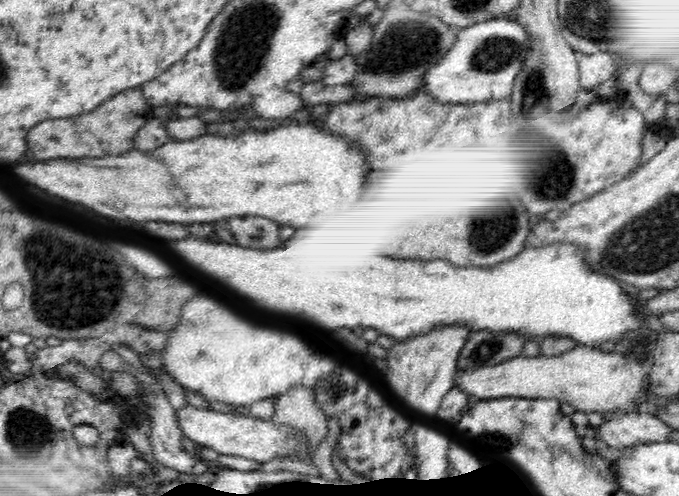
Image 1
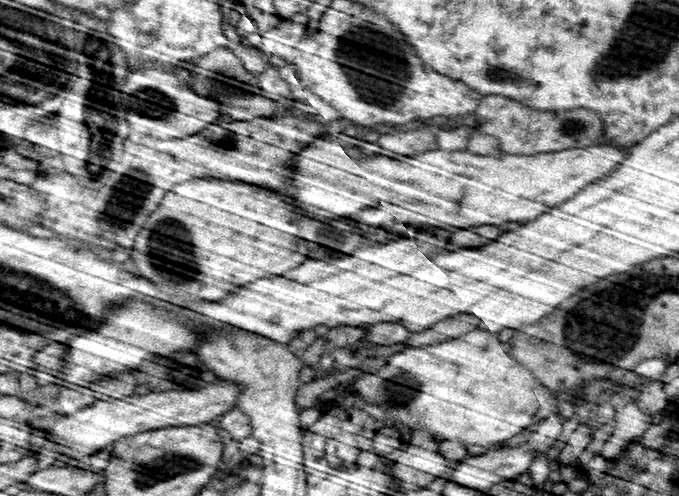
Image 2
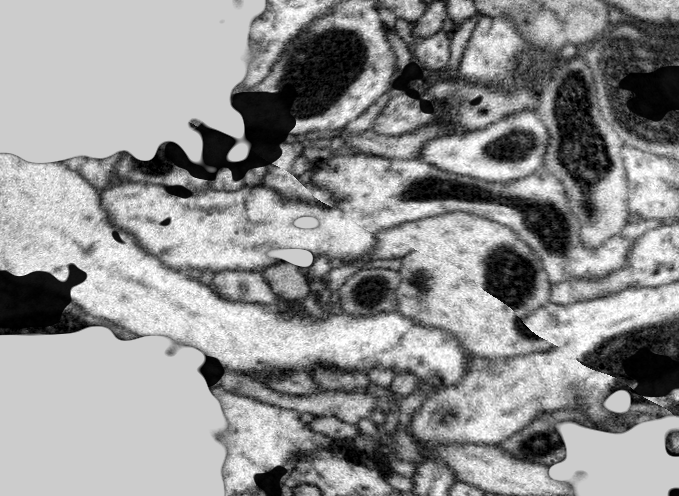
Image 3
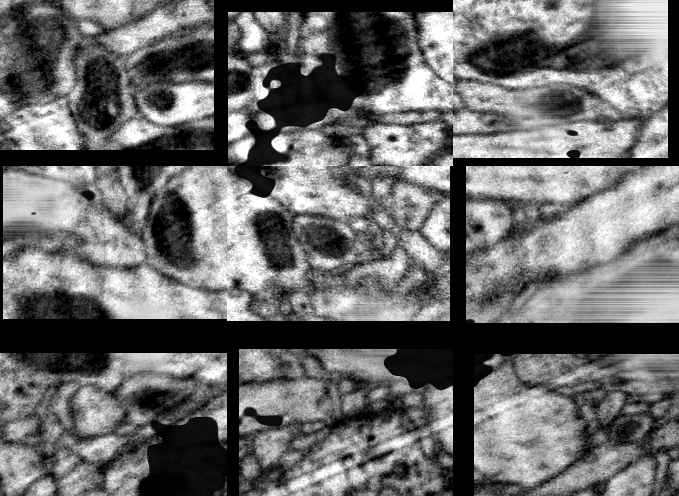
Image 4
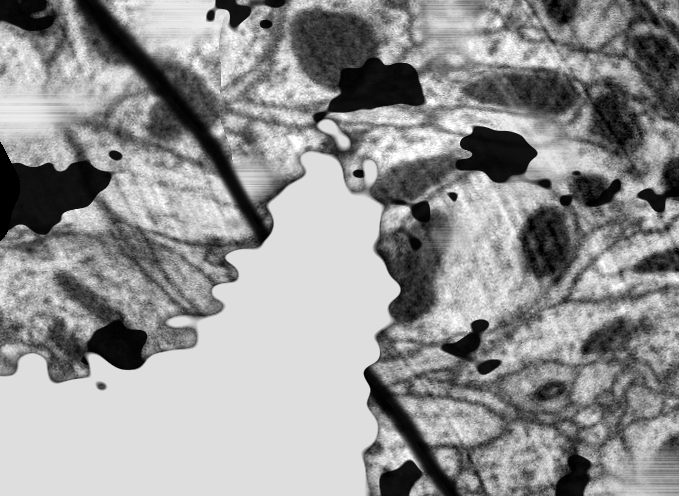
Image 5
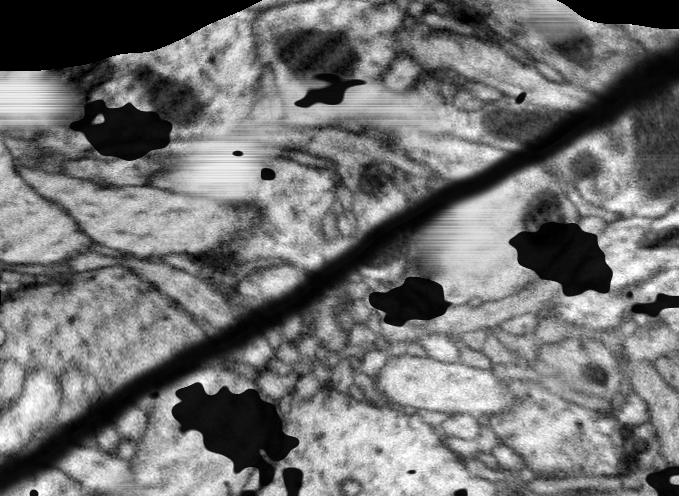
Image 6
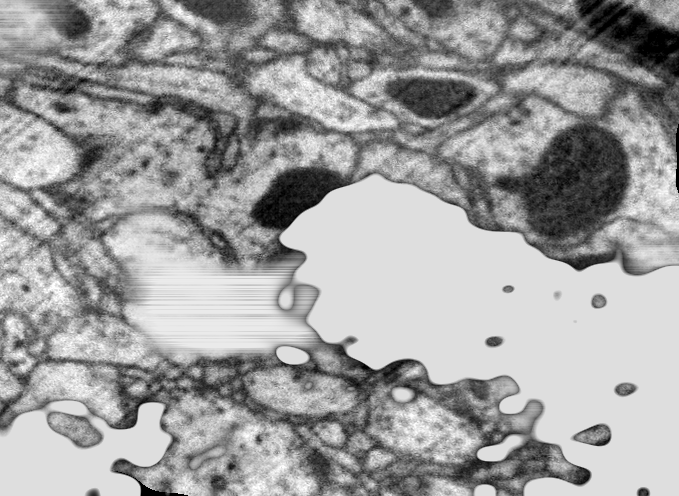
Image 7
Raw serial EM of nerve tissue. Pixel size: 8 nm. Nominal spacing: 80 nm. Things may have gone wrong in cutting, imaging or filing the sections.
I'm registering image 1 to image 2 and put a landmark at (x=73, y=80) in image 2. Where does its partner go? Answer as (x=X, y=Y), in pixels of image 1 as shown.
(x=559, y=22)

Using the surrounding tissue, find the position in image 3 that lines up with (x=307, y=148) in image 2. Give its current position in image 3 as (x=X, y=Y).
(x=343, y=187)

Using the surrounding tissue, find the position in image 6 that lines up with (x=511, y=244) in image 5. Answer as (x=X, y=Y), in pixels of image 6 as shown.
(x=509, y=231)

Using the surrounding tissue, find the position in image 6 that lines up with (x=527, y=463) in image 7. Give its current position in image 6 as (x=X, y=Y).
(x=665, y=455)

